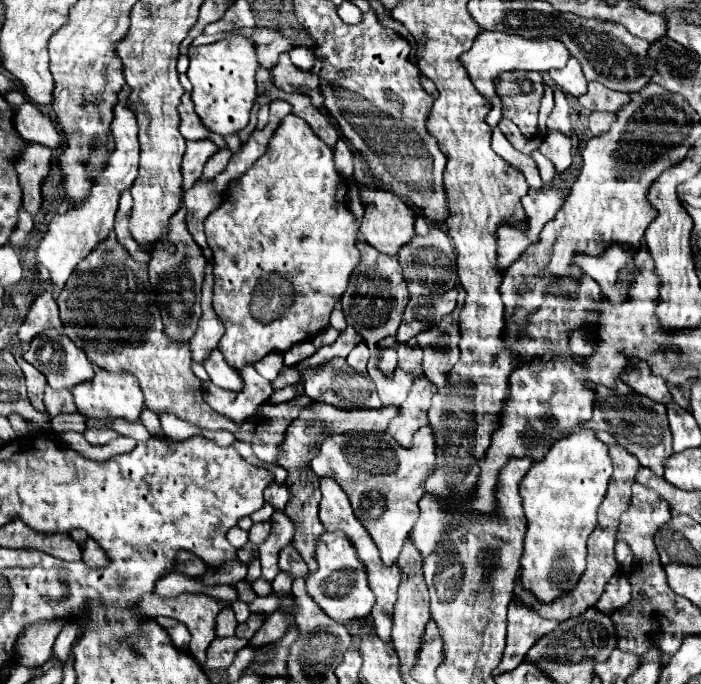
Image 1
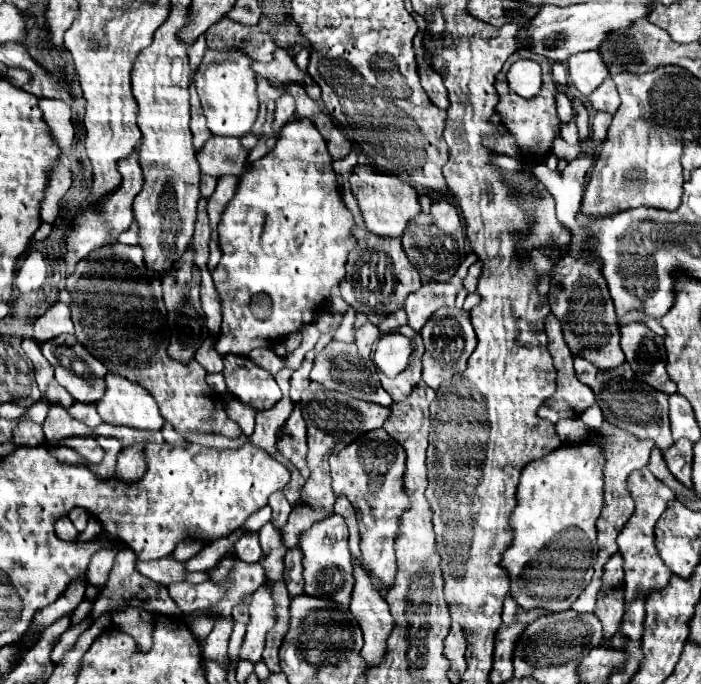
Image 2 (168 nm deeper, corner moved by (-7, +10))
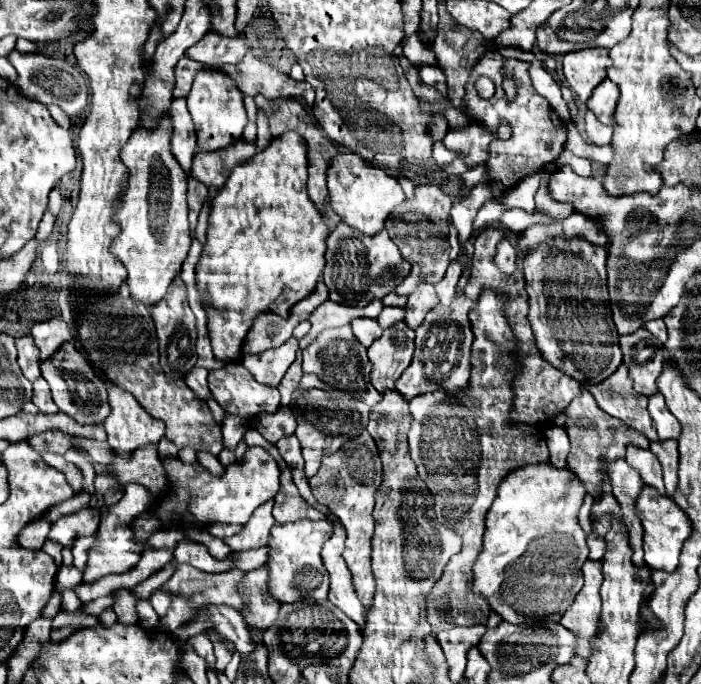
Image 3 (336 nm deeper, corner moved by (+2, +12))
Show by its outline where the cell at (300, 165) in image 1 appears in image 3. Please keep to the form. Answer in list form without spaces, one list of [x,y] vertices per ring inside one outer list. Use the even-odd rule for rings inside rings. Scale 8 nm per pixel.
[[[287,132],[281,138],[275,138],[265,150],[257,152],[247,164],[233,168],[227,184],[219,188],[211,200],[207,244],[203,246],[201,260],[195,268],[195,280],[201,288],[205,306],[219,312],[219,316],[209,316],[207,320],[209,340],[217,360],[231,362],[241,356],[241,344],[259,314],[273,312],[277,316],[289,316],[291,306],[315,290],[325,268],[327,226],[325,218],[311,206],[305,182],[307,146],[295,132]]]

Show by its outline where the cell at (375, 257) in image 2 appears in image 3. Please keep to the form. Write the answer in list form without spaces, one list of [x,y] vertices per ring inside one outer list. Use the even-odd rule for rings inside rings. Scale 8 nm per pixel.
[[[339,222],[327,236],[325,258],[327,258],[327,264],[323,270],[323,282],[327,284],[327,288],[331,292],[331,300],[337,300],[341,304],[351,304],[351,298],[355,292],[353,290],[349,290],[347,294],[335,292],[335,270],[359,270],[359,292],[357,292],[359,302],[357,302],[357,306],[365,306],[373,298],[387,296],[409,274],[409,264],[405,262],[405,258],[401,256],[399,248],[393,244],[393,240],[389,238],[387,230],[381,230],[375,236],[363,236],[361,232],[355,232],[355,228]]]

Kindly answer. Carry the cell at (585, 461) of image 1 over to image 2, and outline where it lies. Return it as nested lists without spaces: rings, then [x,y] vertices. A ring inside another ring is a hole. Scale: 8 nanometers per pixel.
[[[594,442],[562,444],[546,458],[530,462],[524,468],[518,484],[518,504],[512,512],[514,542],[504,554],[504,568],[512,578],[510,594],[522,608],[546,608],[552,612],[564,612],[588,586],[594,574],[596,562],[596,520],[604,508],[604,450]]]

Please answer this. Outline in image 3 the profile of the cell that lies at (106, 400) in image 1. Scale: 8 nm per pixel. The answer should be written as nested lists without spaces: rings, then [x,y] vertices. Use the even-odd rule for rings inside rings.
[[[107,384],[107,390],[109,390],[109,404],[111,404],[111,416],[107,418],[107,424],[105,426],[105,432],[109,436],[107,444],[111,446],[113,452],[129,458],[139,446],[147,446],[147,444],[159,444],[159,440],[165,436],[165,424],[161,420],[155,420],[151,418],[141,406],[139,402],[129,394],[129,392],[123,392],[123,388],[119,388],[117,384]]]

